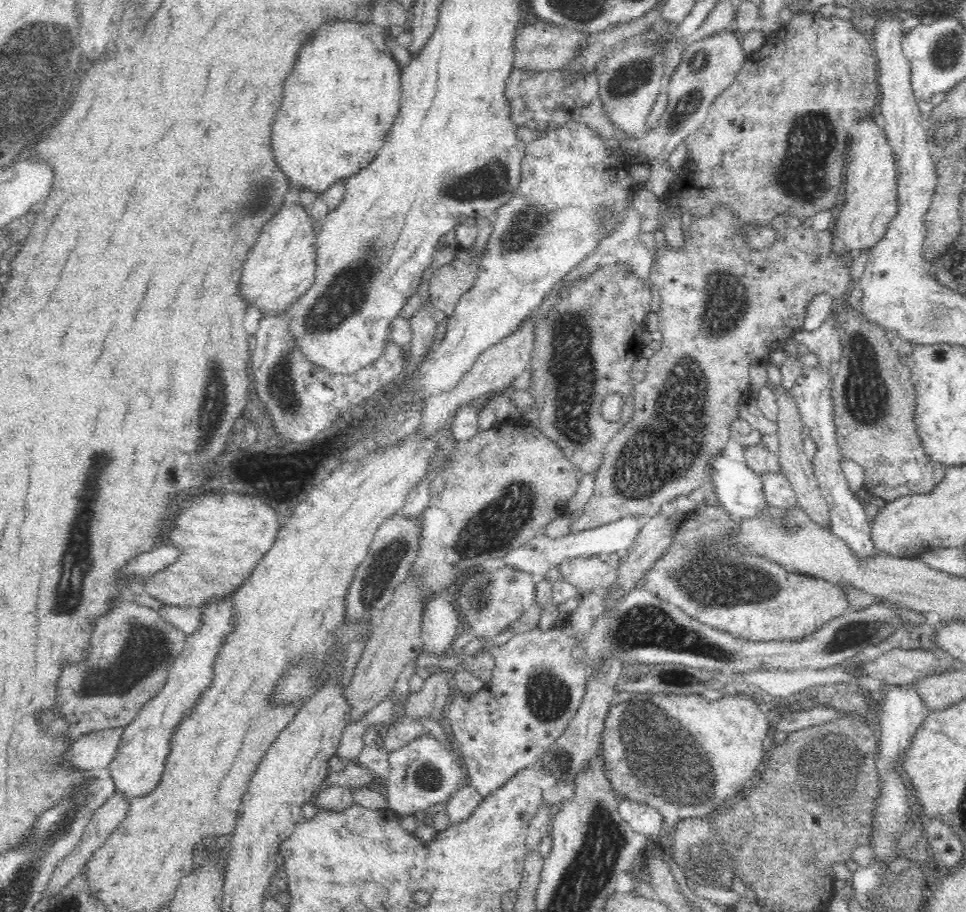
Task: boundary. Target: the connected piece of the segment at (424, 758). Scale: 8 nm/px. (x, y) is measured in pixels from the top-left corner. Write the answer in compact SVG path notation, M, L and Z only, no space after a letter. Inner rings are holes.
M423 734L412 740L404 748L390 753L389 765L389 775L386 782L383 783L383 791L388 799L387 808L396 812L398 817L415 815L415 812L426 810L426 808L430 808L434 804L448 802L452 794L466 782L464 770L462 769L462 760L457 753L447 751L435 738L429 738L429 734Z

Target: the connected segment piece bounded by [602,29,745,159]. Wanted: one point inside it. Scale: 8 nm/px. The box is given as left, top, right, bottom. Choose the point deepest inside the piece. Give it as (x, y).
(692, 87)

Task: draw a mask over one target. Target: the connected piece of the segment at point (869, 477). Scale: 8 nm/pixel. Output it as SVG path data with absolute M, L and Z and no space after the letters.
M846 301L841 334L842 354L836 363L833 375L832 400L833 421L836 425L836 438L840 454L846 460L857 462L865 472L864 491L868 495L892 502L902 496L928 495L932 493L946 474L946 466L928 458L918 436L918 426L914 421L916 391L905 357L890 344L886 331L868 322L858 309L851 308Z

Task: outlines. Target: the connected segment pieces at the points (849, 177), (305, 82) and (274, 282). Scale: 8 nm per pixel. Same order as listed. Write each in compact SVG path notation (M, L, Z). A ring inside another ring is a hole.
M877 109L870 110L858 120L858 126L851 131L847 150L847 164L844 174L846 202L841 208L832 230L835 256L858 256L863 250L870 250L884 239L890 223L896 217L898 205L898 179L895 158L884 129L875 123Z
M338 20L324 24L300 50L272 128L272 152L292 190L326 192L337 180L358 173L377 157L400 108L402 68L386 46L389 38L386 27L372 21Z
M286 198L280 212L262 228L258 242L248 252L244 262L240 292L248 306L258 306L262 316L276 316L284 314L308 292L316 276L315 245L318 233L319 225L310 219L304 205Z

